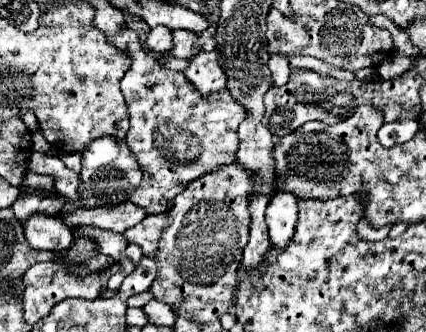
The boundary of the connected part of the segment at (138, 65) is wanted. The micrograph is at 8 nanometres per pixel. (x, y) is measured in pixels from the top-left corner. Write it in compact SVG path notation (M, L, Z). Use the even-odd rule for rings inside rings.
M133 30L115 36L113 46L125 48L131 58L131 68L121 82L121 92L131 116L125 142L143 170L143 182L129 200L143 206L147 214L167 212L173 198L191 180L219 168L221 164L237 160L237 126L247 112L231 98L229 90L223 90L215 98L203 98L197 94L195 86L187 82L183 72L161 68L157 60L141 48L139 36Z

